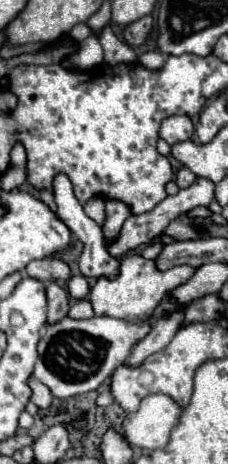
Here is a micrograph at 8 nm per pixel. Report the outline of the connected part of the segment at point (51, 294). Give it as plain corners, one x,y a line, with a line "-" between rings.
51,282
47,286
47,324
57,324
59,320
63,320
69,312
69,294
67,290
59,288
55,282

